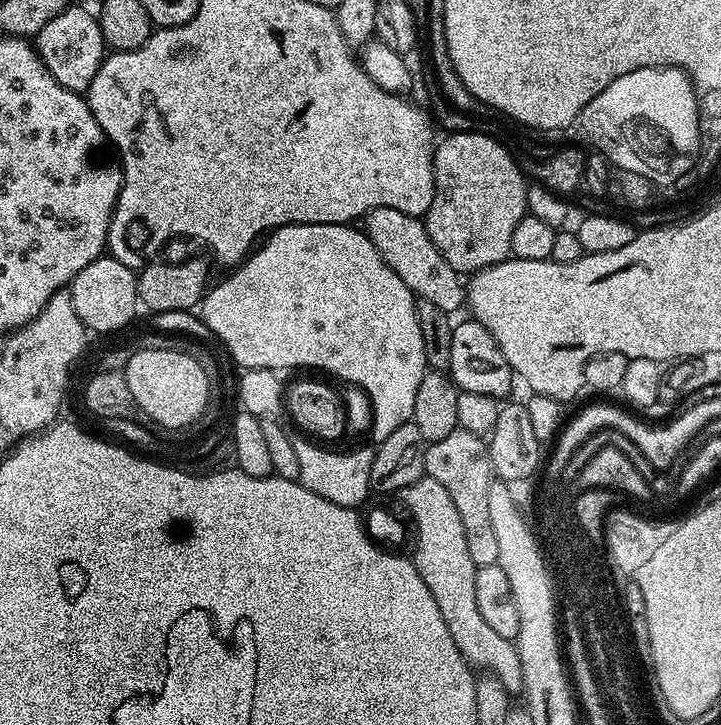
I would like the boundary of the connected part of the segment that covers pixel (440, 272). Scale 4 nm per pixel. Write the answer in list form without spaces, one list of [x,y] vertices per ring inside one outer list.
[[[379,208],[370,210],[367,216],[363,217],[362,230],[368,235],[370,242],[374,242],[374,250],[378,250],[378,254],[382,254],[386,266],[390,266],[390,270],[394,270],[394,274],[398,274],[398,278],[402,278],[402,282],[406,282],[406,286],[417,300],[430,302],[434,306],[438,306],[438,310],[449,314],[455,314],[459,308],[465,307],[465,281],[462,279],[461,273],[456,272],[454,266],[450,266],[450,262],[446,262],[446,258],[442,258],[442,254],[438,254],[438,246],[434,246],[434,242],[430,242],[430,234],[421,217],[402,214],[402,210]]]

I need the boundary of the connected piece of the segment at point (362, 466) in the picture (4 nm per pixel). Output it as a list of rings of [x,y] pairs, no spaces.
[[[307,435],[292,436],[294,450],[298,453],[299,483],[306,490],[318,494],[318,498],[326,498],[326,502],[334,502],[338,506],[359,509],[360,503],[373,491],[370,482],[370,466],[374,462],[374,451],[369,448],[356,448],[353,452],[335,452],[335,447],[321,446],[313,442]]]

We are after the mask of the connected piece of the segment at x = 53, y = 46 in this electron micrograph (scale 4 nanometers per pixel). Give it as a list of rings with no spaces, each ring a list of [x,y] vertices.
[[[69,6],[58,14],[58,18],[50,18],[46,26],[36,33],[34,47],[40,61],[50,74],[66,90],[87,93],[90,82],[94,82],[94,74],[98,74],[98,66],[102,66],[106,55],[106,45],[102,26],[95,11],[87,12],[84,8]]]

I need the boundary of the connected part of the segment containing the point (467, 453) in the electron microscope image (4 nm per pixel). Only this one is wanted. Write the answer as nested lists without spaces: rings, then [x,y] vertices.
[[[456,427],[446,438],[425,447],[424,471],[450,493],[454,506],[458,506],[458,514],[462,514],[462,526],[466,529],[466,542],[470,545],[470,558],[474,558],[477,568],[495,564],[498,541],[494,525],[490,522],[490,486],[494,482],[494,473],[487,439]]]

